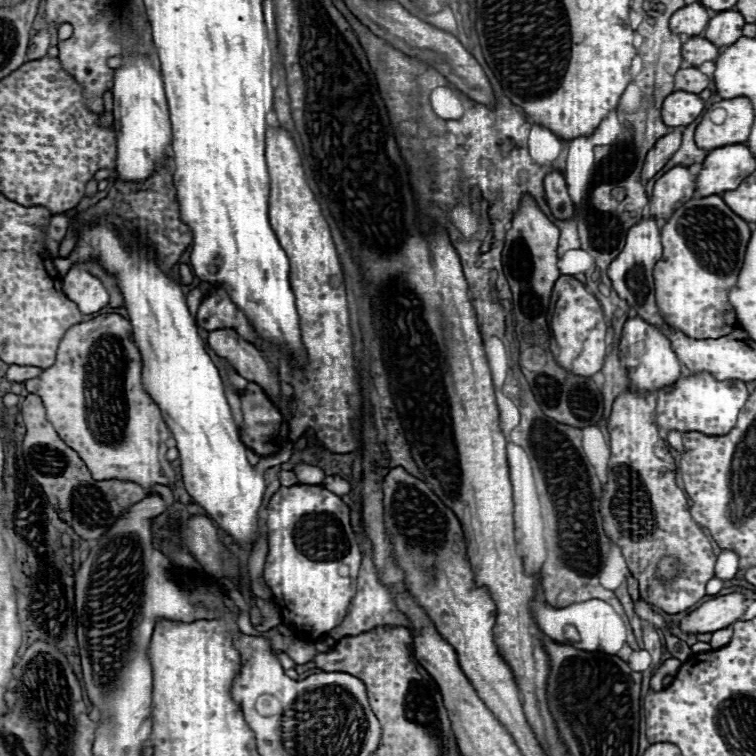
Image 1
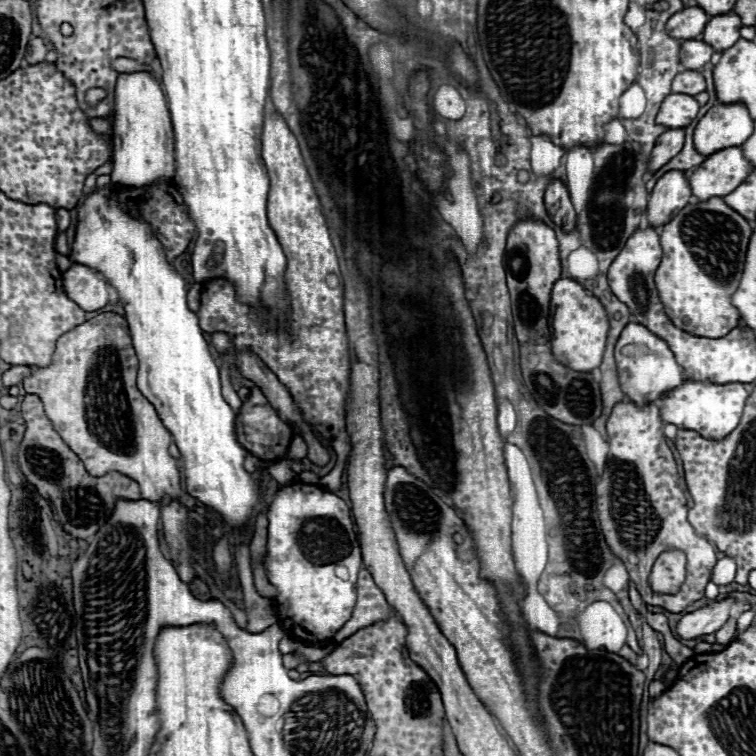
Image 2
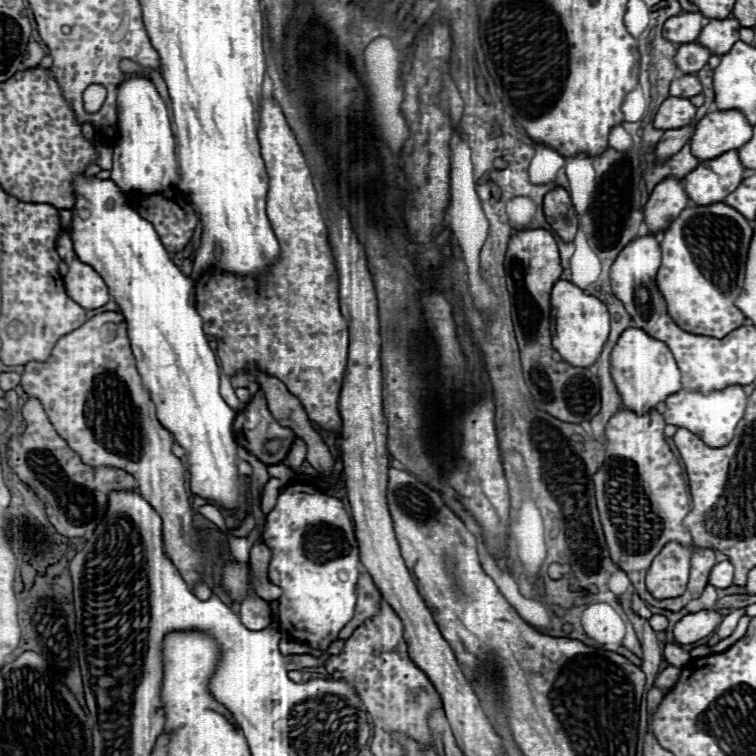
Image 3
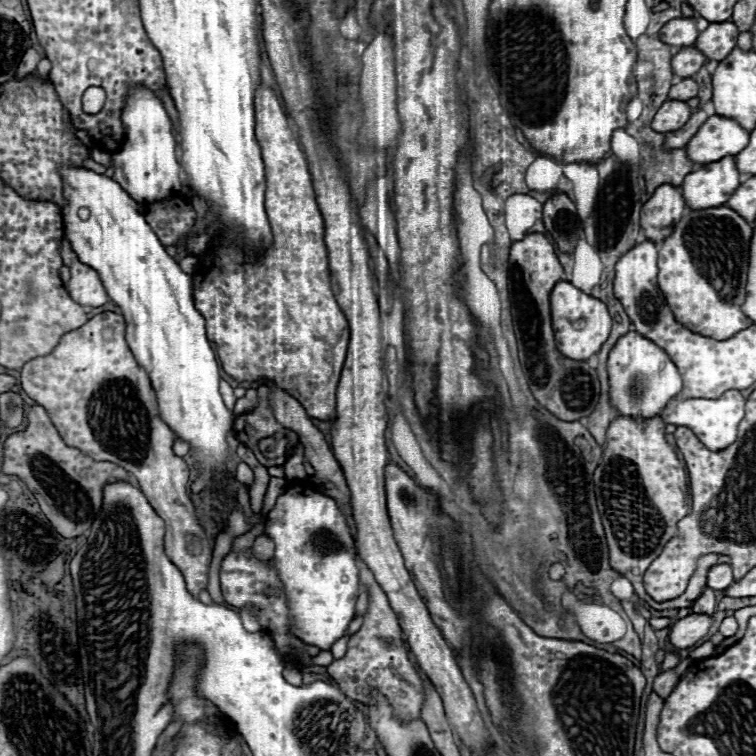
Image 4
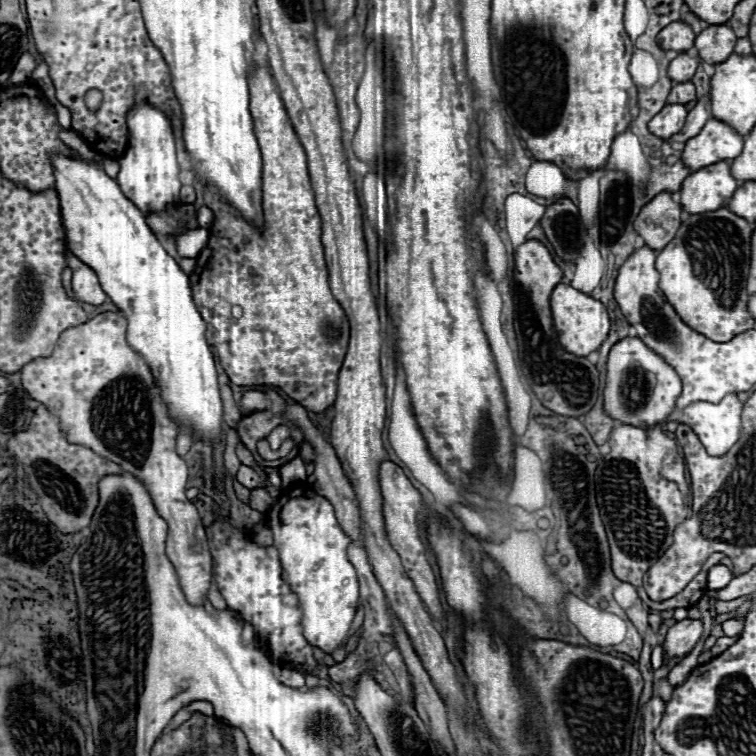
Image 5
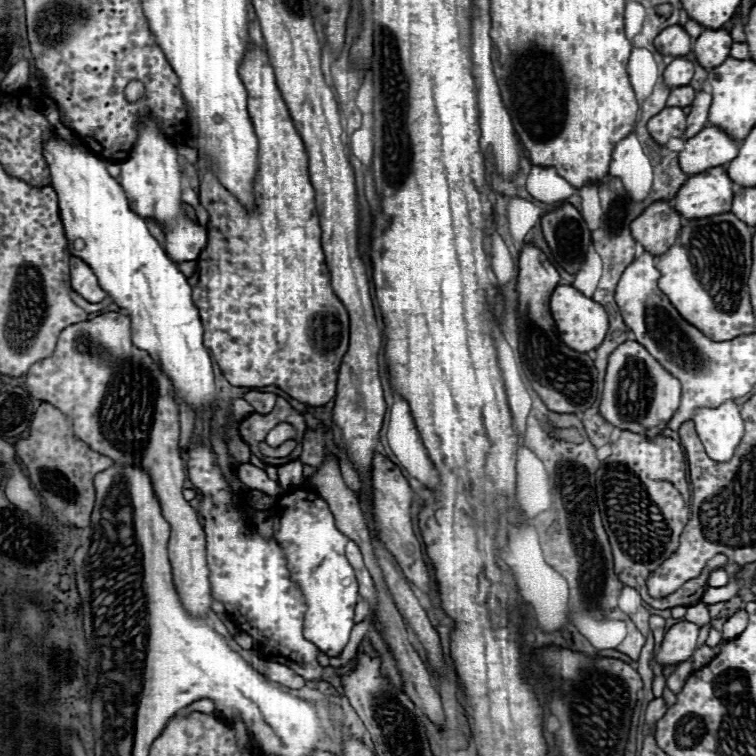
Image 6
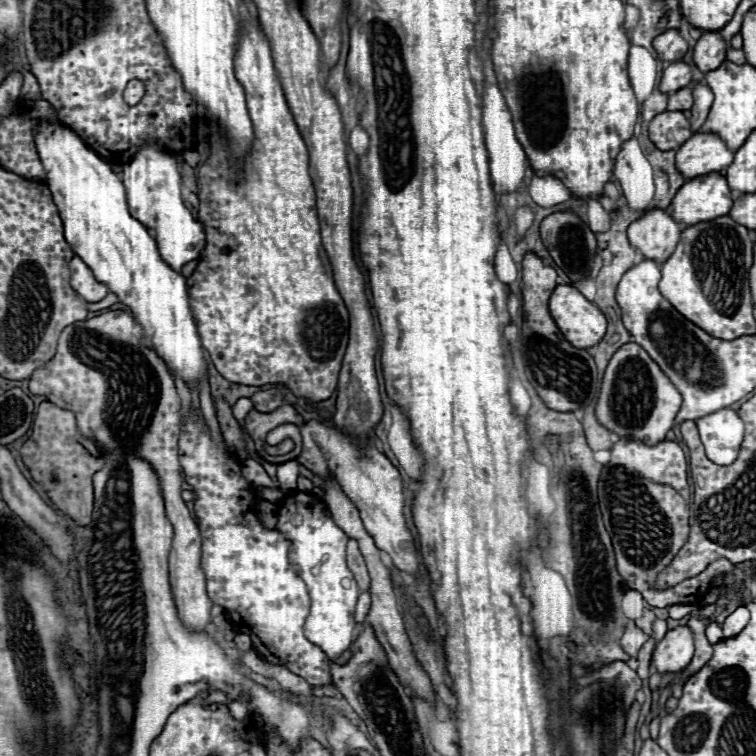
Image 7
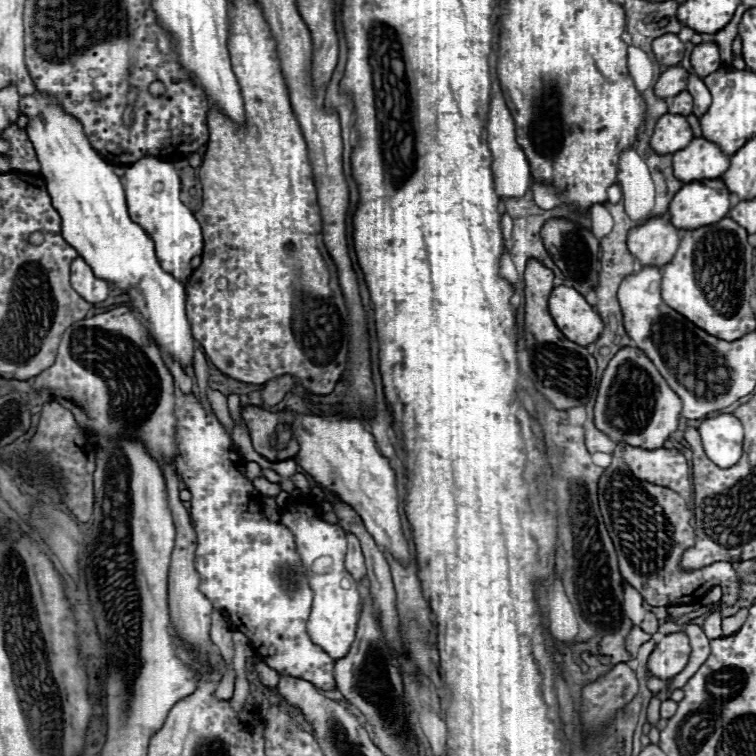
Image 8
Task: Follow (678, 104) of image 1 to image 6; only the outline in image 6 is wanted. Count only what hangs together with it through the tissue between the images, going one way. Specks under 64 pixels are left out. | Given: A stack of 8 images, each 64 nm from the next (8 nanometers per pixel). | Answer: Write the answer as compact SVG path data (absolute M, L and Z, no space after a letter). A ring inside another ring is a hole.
M664 108L648 122L648 132L658 144L666 144L670 138L680 138L686 130L686 114L682 108Z

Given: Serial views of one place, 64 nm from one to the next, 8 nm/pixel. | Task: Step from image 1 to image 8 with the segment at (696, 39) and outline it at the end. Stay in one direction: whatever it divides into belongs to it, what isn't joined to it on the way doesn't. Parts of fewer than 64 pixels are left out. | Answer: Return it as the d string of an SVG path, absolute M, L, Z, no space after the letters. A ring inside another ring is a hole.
M670 66L666 72L662 72L662 76L654 86L656 96L672 98L680 94L686 88L686 78L688 78L688 72L682 66Z

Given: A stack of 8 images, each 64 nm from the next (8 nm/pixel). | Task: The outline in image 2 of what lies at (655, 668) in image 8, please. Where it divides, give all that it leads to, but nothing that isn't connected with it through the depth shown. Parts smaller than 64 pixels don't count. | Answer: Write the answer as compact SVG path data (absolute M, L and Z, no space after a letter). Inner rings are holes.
M726 598L726 600L714 600L704 608L698 608L690 614L686 614L680 622L676 632L680 634L680 638L690 640L690 638L700 638L704 634L714 634L716 630L720 630L728 618L732 608L736 606L734 598Z

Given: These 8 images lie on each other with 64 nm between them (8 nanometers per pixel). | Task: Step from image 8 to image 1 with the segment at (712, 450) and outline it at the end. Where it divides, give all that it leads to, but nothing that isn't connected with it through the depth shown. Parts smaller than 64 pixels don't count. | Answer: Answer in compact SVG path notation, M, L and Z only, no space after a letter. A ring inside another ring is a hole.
M708 372L690 374L670 386L656 390L656 426L664 432L702 432L706 436L728 434L738 420L742 406L748 400L748 388L742 380L716 380Z

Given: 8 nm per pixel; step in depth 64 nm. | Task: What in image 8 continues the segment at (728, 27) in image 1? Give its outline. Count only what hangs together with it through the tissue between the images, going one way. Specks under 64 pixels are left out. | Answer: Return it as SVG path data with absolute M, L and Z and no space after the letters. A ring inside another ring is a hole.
M712 40L710 42L700 42L700 44L696 44L690 60L692 60L692 66L694 66L696 74L700 78L704 78L704 76L708 76L708 74L712 74L720 68L720 64L722 64L720 48L716 48L716 42L712 42Z

